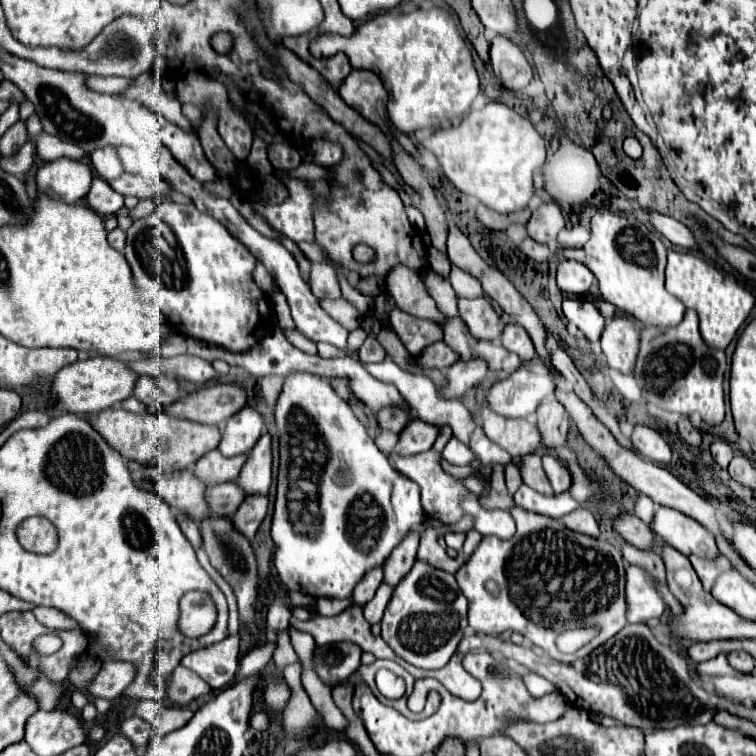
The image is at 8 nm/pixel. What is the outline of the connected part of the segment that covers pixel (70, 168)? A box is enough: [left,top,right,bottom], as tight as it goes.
[36,159,92,203]

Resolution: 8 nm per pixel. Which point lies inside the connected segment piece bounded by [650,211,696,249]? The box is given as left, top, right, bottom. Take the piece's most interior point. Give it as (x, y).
(677, 233)

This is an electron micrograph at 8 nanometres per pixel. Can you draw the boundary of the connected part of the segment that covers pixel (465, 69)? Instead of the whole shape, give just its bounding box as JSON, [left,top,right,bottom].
[336,9,480,133]

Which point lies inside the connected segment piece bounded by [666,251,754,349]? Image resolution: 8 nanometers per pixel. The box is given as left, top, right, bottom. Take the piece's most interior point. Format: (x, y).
(722, 305)

